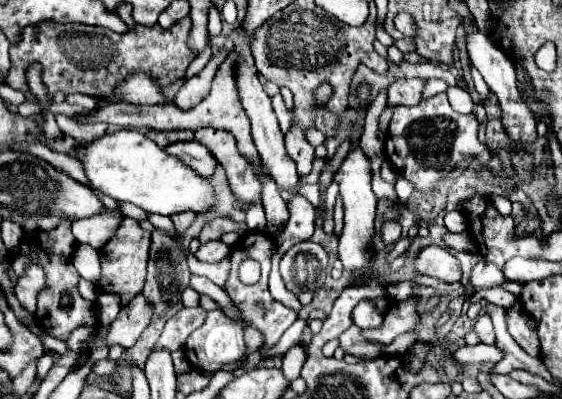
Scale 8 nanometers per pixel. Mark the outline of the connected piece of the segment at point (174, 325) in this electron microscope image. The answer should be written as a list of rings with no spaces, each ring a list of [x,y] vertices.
[[[182,308],[176,316],[172,316],[164,332],[160,336],[160,342],[156,348],[168,348],[168,350],[182,350],[186,344],[186,338],[202,326],[202,320],[206,320],[206,310],[204,308]]]

